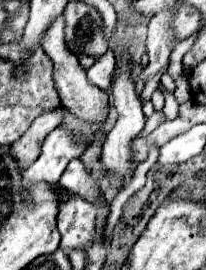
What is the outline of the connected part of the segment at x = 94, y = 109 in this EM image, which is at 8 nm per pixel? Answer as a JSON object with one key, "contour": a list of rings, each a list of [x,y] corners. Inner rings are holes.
{"contour":[[[58,16],[50,26],[48,30],[44,32],[44,38],[42,38],[42,48],[44,52],[50,56],[50,60],[54,62],[54,82],[56,82],[56,88],[58,88],[58,94],[62,98],[62,106],[68,108],[76,118],[88,122],[88,124],[94,124],[94,122],[104,122],[108,118],[108,106],[110,106],[110,100],[108,100],[108,92],[96,88],[94,84],[88,82],[86,78],[86,70],[80,66],[78,62],[78,56],[66,46],[66,40],[64,40],[64,18]]]}

